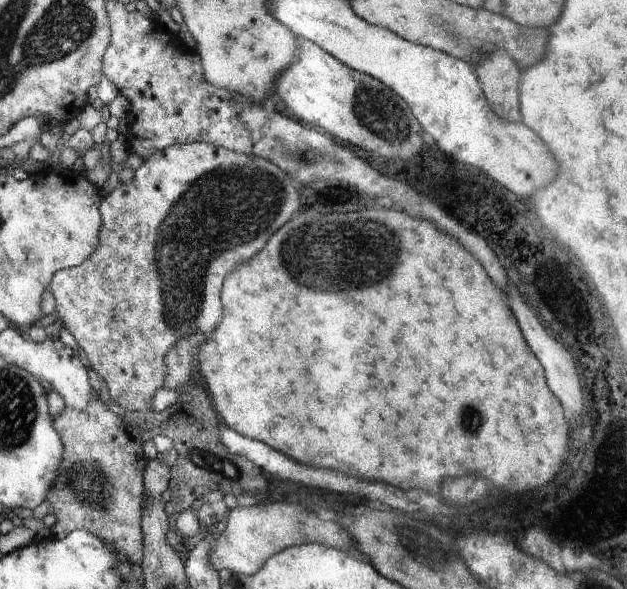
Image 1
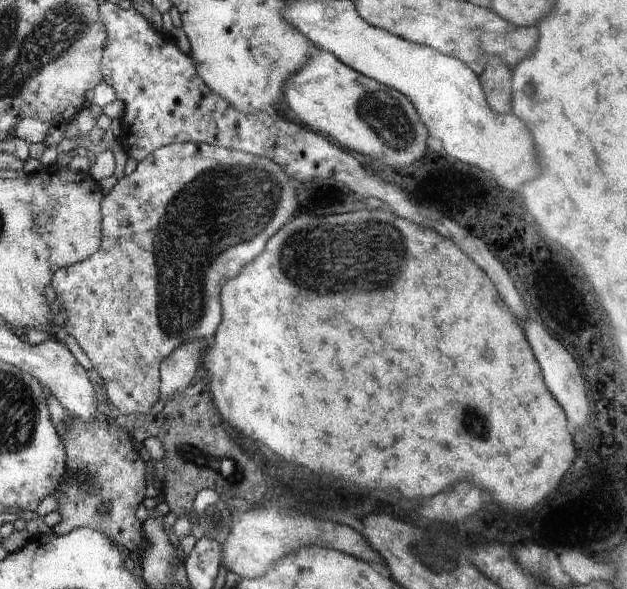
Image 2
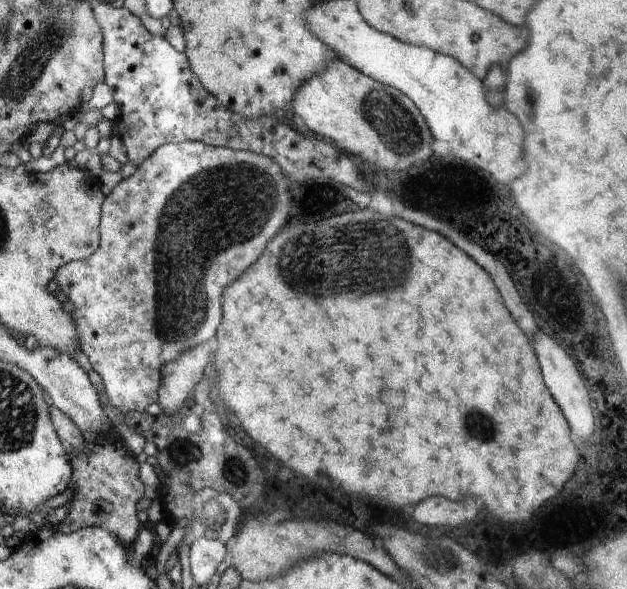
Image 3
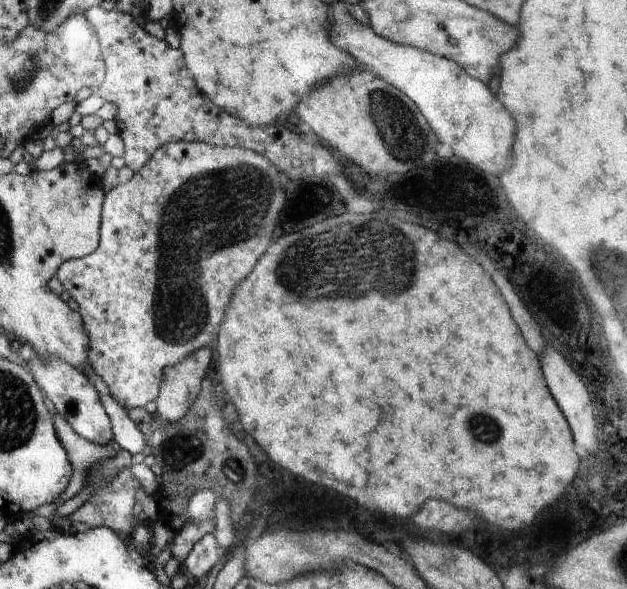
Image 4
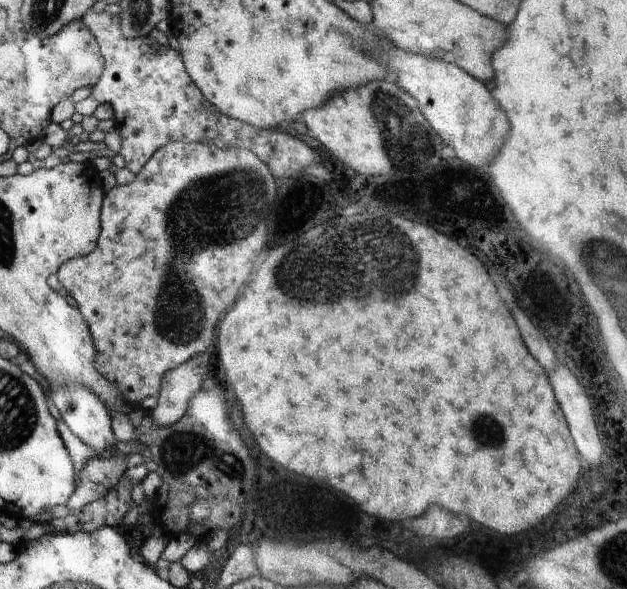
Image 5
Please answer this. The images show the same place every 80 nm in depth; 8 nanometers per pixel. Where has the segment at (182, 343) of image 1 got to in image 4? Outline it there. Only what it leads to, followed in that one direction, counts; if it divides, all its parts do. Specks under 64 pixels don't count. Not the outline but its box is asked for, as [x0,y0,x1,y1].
[156,347,210,420]

